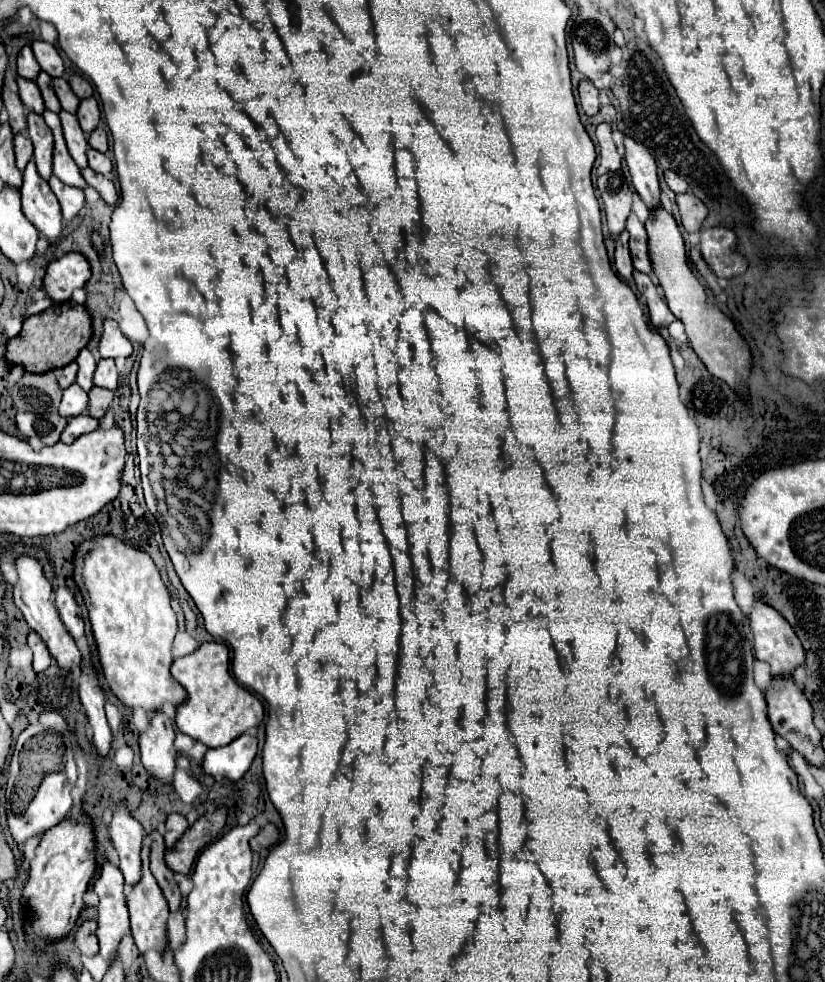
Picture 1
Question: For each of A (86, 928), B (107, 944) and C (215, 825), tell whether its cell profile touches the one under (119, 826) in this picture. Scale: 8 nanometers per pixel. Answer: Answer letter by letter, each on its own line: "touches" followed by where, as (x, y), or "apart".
A: apart
B: touches (122, 877)
C: apart

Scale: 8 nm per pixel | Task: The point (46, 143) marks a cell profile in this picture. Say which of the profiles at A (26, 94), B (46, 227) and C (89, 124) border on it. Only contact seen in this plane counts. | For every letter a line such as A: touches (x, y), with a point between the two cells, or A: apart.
A: touches (35, 113)
B: touches (37, 171)
C: apart

